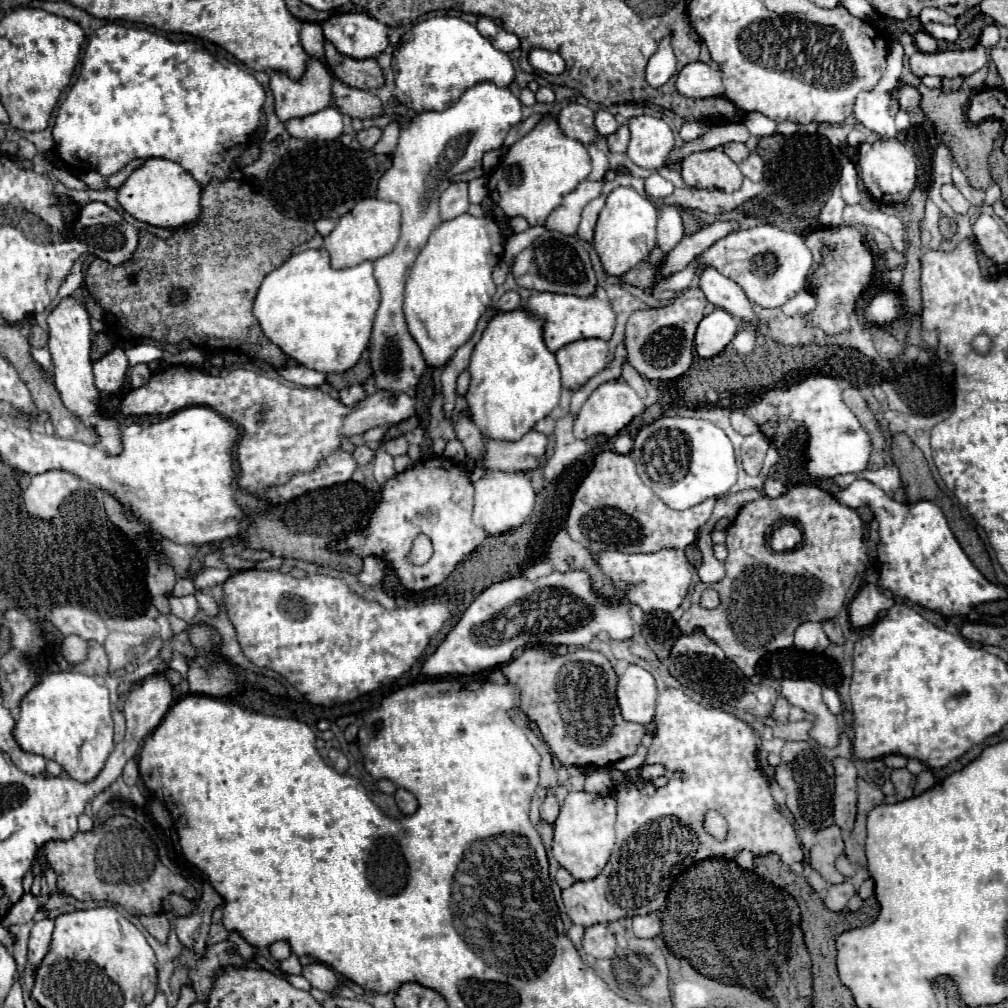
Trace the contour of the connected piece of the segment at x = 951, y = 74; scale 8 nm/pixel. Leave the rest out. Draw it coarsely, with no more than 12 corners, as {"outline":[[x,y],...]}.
{"outline":[[984,46],[914,52],[916,76],[966,78],[986,66]]}

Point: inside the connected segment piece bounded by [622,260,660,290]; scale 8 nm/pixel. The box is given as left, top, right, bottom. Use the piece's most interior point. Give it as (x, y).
(643, 275)

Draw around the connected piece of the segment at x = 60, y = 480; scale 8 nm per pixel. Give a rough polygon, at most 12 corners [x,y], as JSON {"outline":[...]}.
{"outline":[[62,470],[32,478],[22,498],[30,518],[52,520],[80,480]]}

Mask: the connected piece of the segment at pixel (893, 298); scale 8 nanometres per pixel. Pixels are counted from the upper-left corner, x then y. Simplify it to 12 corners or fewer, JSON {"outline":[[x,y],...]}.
{"outline":[[882,292],[870,302],[860,300],[866,320],[890,324],[902,312],[896,292]]}

